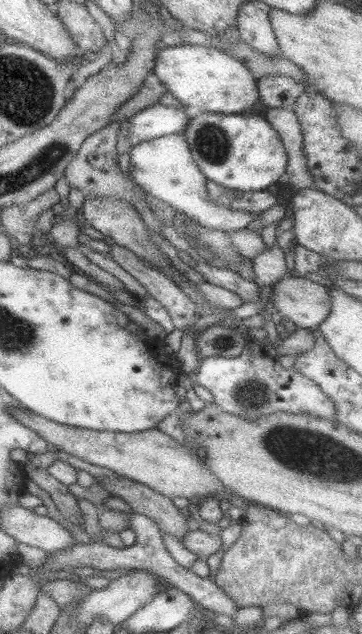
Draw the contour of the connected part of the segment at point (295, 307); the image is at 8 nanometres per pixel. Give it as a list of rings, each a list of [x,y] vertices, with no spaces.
[[[289,276],[283,278],[279,284],[273,285],[270,300],[272,300],[273,307],[275,310],[278,310],[282,318],[291,320],[298,328],[302,329],[318,328],[329,314],[331,308],[331,299],[328,288],[317,282],[311,281],[309,276]]]

